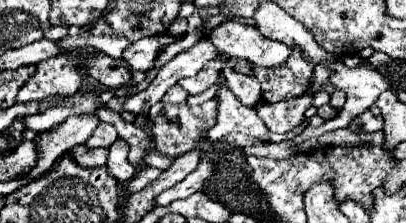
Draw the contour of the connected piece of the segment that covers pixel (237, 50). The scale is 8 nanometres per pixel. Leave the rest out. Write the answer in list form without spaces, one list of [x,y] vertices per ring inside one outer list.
[[[237,20],[223,22],[221,26],[207,32],[207,38],[221,54],[243,58],[263,68],[281,68],[291,54],[289,46],[269,40],[257,28],[245,26]]]

